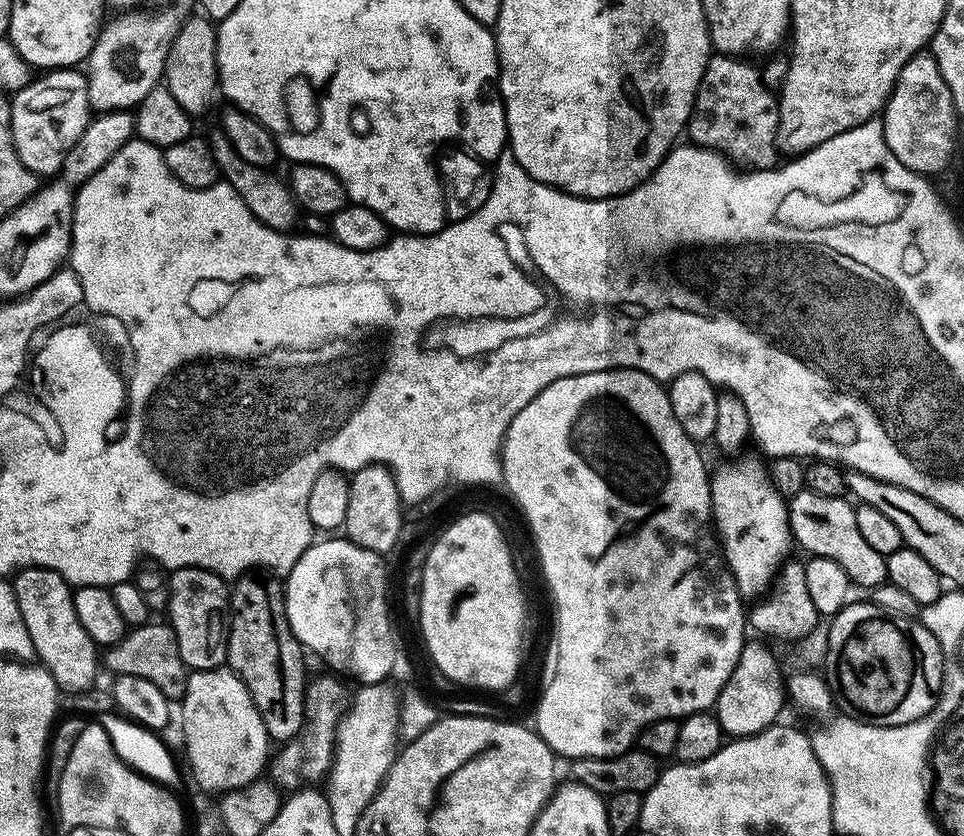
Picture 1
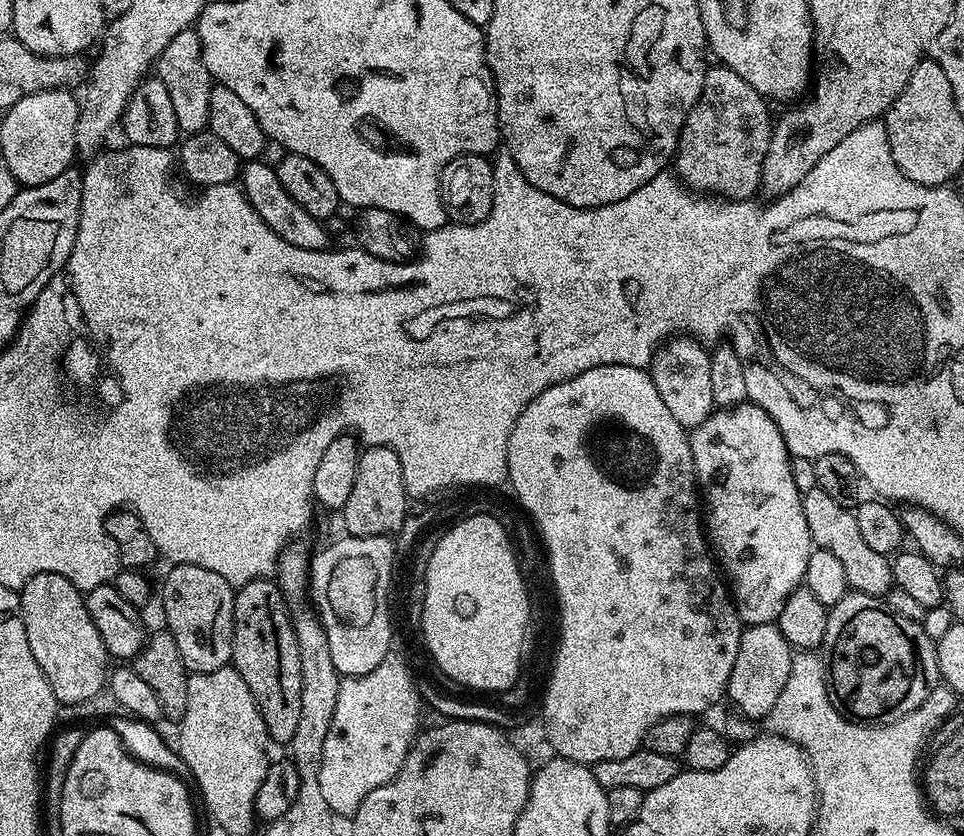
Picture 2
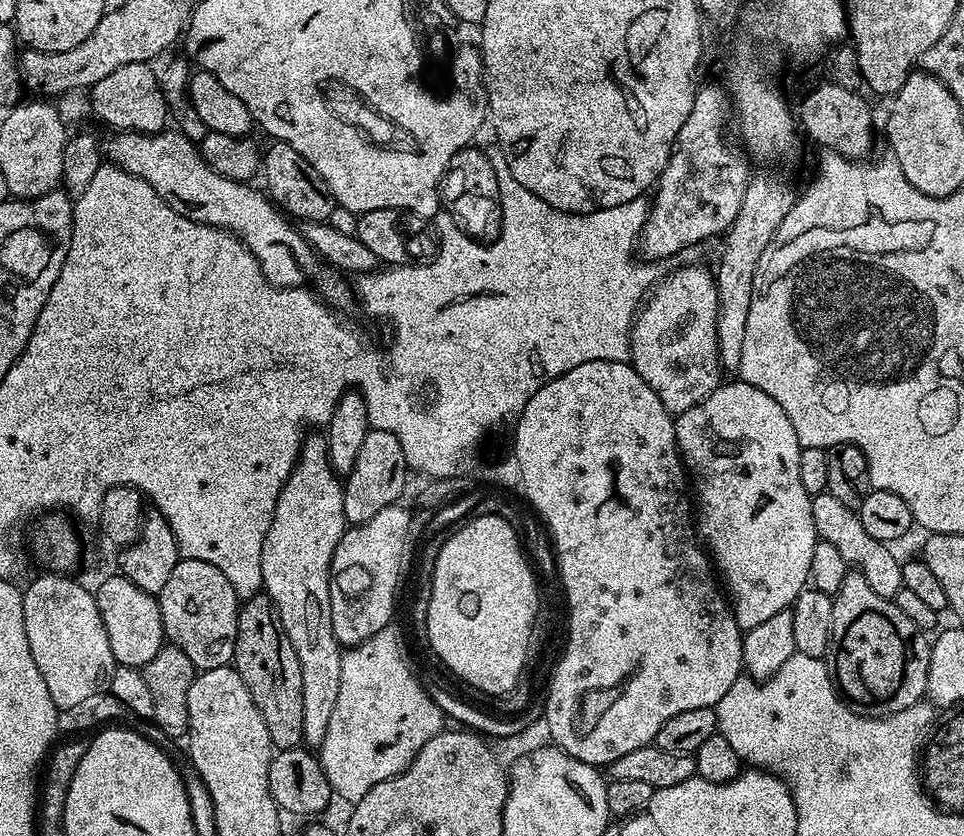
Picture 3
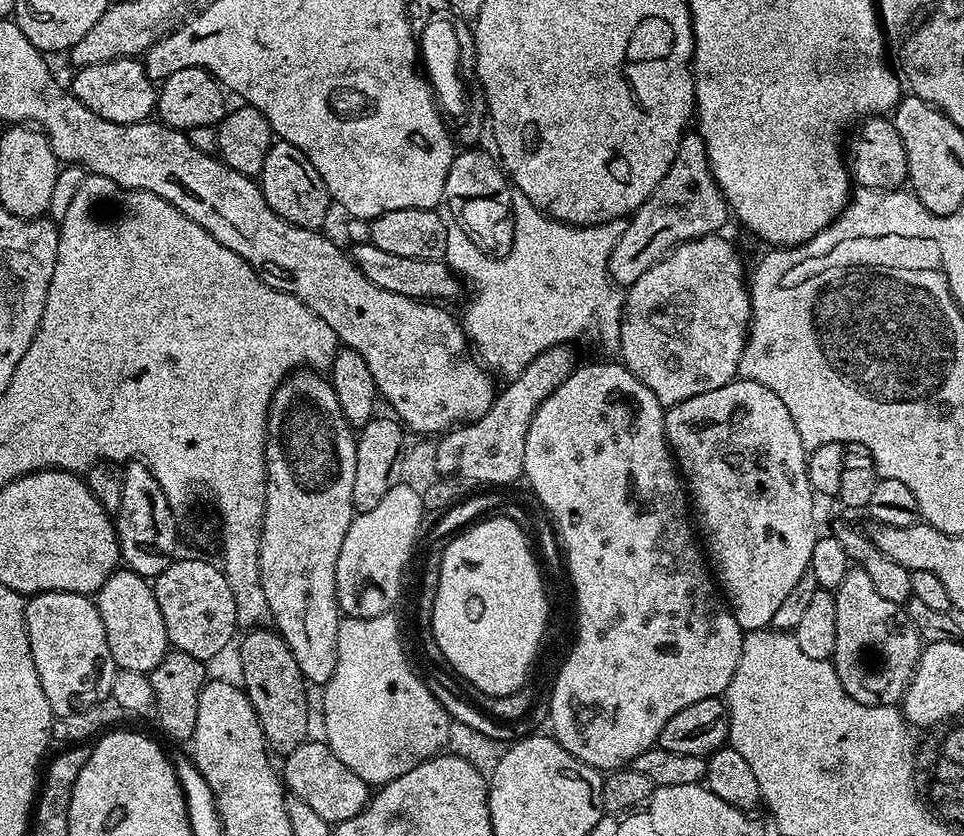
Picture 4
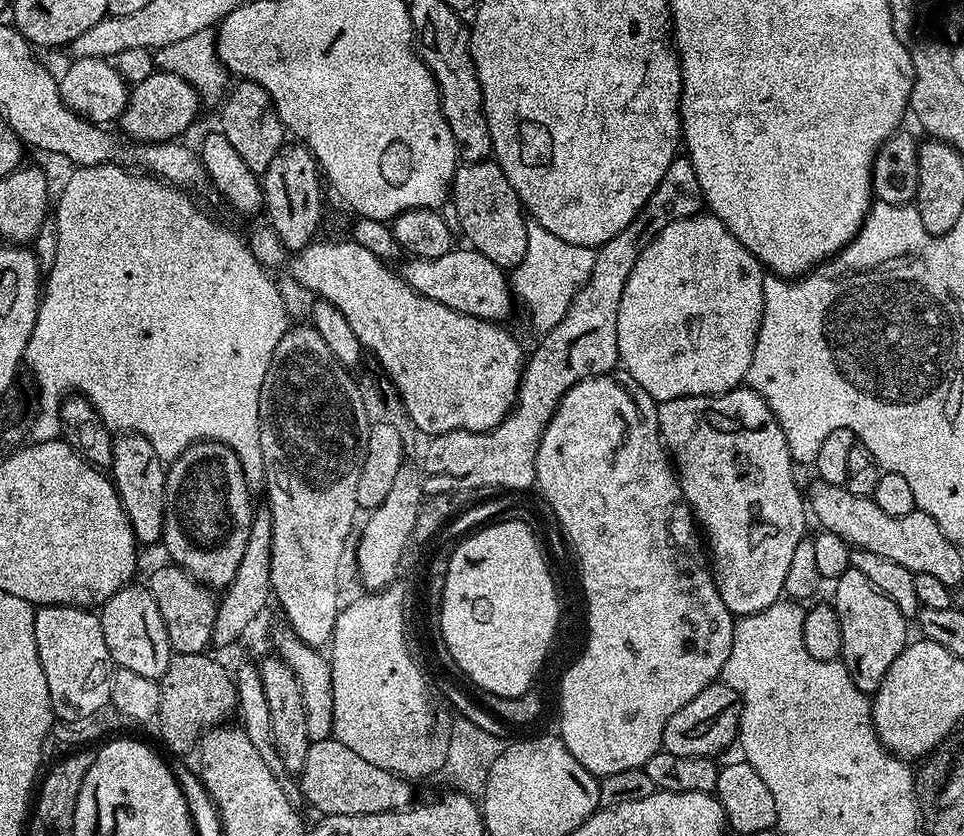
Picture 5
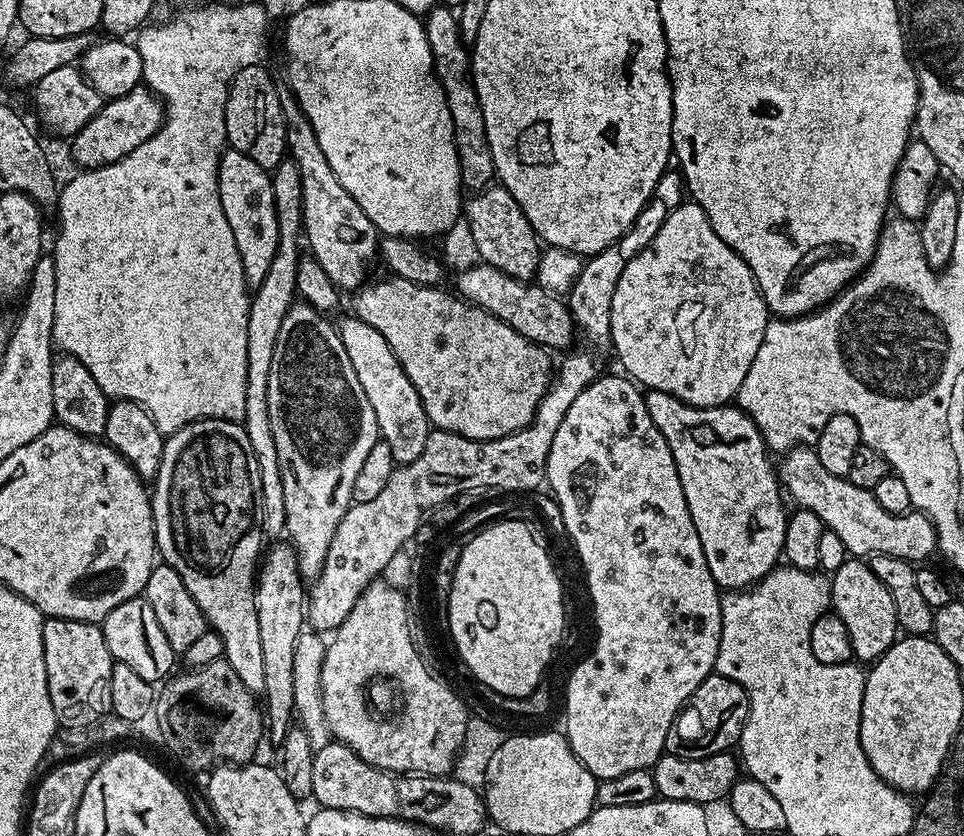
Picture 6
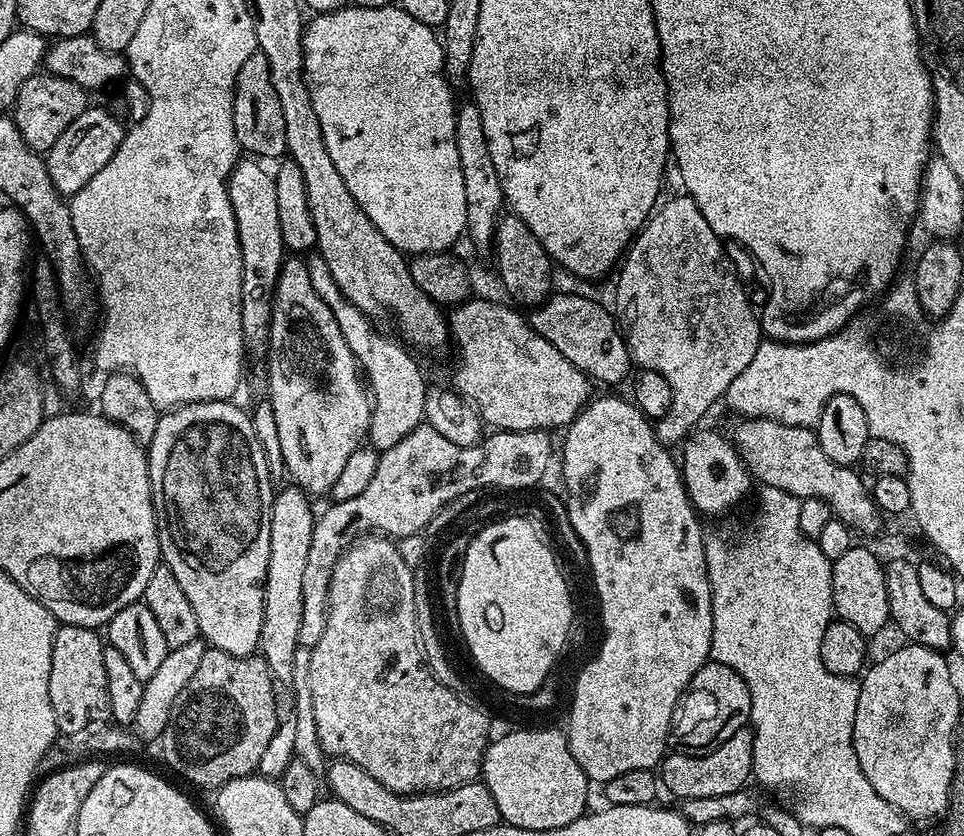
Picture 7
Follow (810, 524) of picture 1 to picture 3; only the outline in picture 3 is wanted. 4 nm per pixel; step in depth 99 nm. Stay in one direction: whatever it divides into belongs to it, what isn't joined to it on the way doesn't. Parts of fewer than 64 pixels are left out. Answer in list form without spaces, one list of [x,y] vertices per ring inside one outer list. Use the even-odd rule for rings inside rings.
[[[827,491],[812,497],[812,513],[817,537],[830,542],[830,546],[835,546],[841,552],[842,558],[846,558],[848,565],[860,572],[866,582],[870,582],[870,590],[874,590],[874,594],[895,601],[900,589],[904,587],[901,561],[896,560],[895,554],[888,549],[891,547],[885,541],[875,540],[870,538],[870,534],[866,534],[859,511],[846,506],[846,502],[838,502],[838,498],[834,498],[834,494]]]

